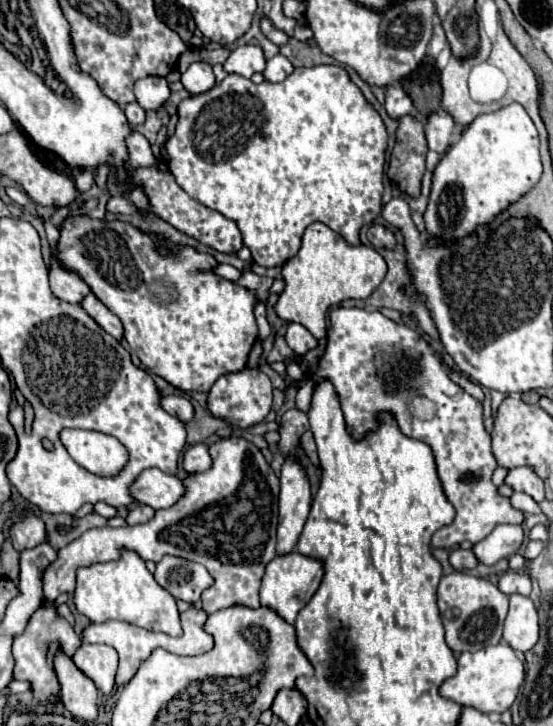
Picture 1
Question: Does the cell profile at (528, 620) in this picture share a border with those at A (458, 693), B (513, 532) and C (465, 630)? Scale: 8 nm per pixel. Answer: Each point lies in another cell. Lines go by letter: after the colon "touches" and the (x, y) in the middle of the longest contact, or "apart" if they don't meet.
A: touches (512, 647)
B: apart
C: touches (505, 618)

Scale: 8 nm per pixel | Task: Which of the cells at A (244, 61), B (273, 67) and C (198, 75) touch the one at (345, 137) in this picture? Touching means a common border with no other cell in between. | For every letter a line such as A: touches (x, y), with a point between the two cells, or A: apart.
A: touches (240, 75)
B: touches (281, 80)
C: touches (203, 92)

